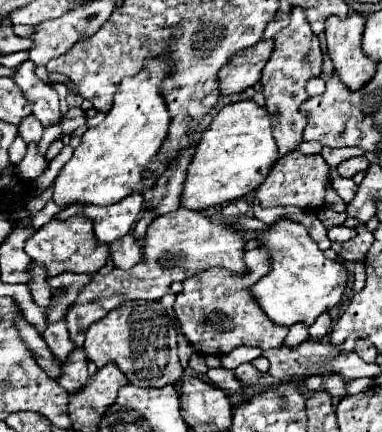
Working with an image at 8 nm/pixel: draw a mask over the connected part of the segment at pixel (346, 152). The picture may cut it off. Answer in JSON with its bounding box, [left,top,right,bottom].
[321,147,355,173]

